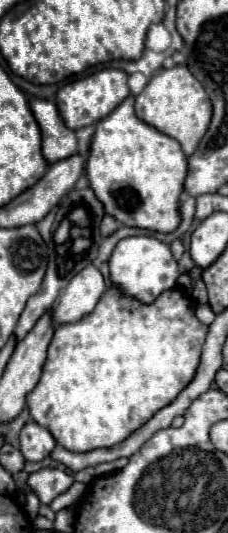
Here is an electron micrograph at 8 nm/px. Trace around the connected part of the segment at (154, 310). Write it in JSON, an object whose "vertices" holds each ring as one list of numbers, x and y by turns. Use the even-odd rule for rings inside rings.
{"vertices":[[111,287,85,319,55,327,41,379,27,395,31,417,69,451,113,447,145,425,161,407,167,407,191,383,205,337,207,325,195,317,195,303,177,287,161,293,151,305,143,305]]}

